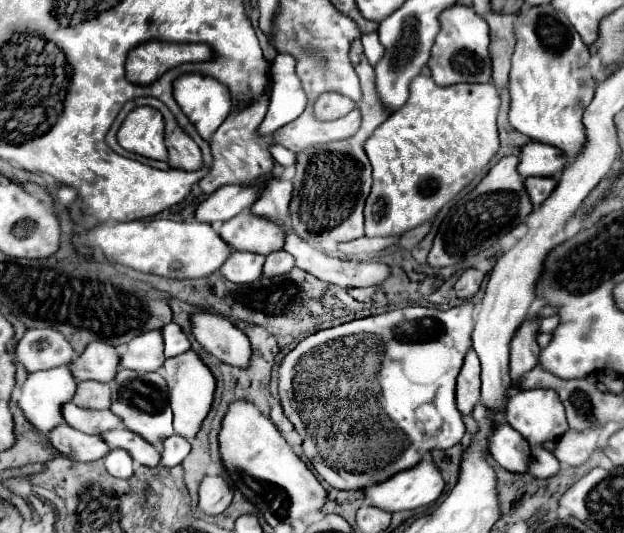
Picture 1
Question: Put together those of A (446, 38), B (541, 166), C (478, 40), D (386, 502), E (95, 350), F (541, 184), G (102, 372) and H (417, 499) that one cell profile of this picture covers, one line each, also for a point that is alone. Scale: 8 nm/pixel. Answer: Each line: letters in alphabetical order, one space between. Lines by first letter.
A C
B
D H
E G
F

